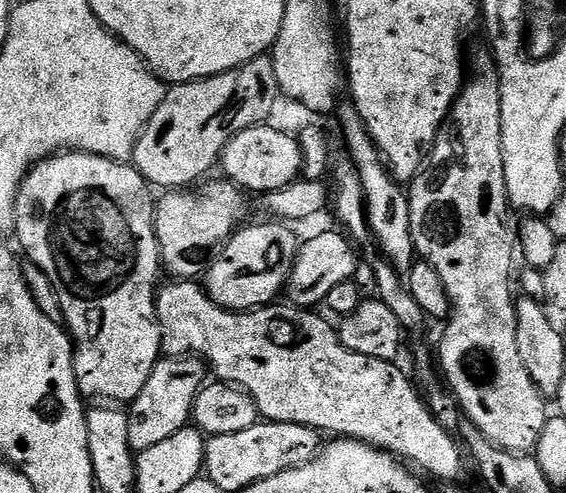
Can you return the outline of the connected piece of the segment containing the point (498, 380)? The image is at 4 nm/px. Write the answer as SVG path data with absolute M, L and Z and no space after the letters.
M482 49L469 59L469 78L464 82L459 98L447 114L447 120L439 131L435 143L426 152L425 162L419 169L418 175L409 184L409 221L411 222L411 236L415 242L415 250L422 262L437 269L439 280L447 291L447 302L449 304L449 318L446 320L447 328L443 331L443 340L439 343L439 363L443 366L443 375L451 386L450 394L456 404L461 408L464 416L470 419L490 443L495 443L501 449L512 453L534 452L537 441L541 437L541 429L547 423L549 412L547 412L548 400L539 392L537 385L533 385L533 377L529 377L529 369L521 362L521 353L517 353L517 329L515 328L515 303L511 299L511 283L513 287L513 273L511 277L511 266L517 263L517 239L513 234L513 223L507 220L509 204L507 201L507 186L505 185L505 165L503 164L503 150L501 149L501 93L499 92L499 70L495 67L495 60L491 57L490 50Z

